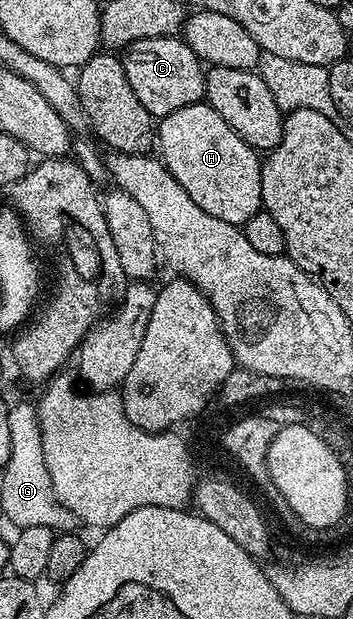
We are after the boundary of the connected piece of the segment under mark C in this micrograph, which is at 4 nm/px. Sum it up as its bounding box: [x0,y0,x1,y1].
[120,36,206,119]

